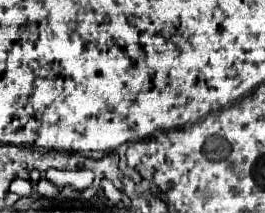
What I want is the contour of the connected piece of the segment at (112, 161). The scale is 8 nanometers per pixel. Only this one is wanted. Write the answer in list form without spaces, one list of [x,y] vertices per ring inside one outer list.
[[[114,151],[107,153],[100,161],[87,158],[83,168],[90,169],[95,174],[95,180],[108,179],[118,189],[122,189],[122,174],[118,168],[119,156]]]

